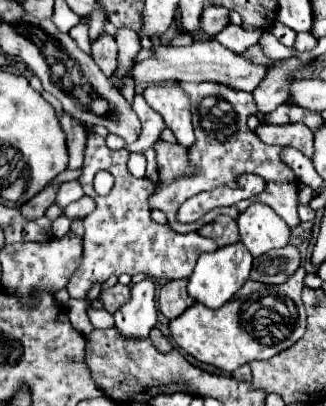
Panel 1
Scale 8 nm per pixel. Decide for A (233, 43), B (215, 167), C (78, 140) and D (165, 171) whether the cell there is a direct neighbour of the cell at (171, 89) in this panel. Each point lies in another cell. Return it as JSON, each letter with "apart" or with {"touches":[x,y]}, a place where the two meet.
{"A":"apart","B":{"touches":[190,113]},"C":"apart","D":{"touches":[181,145]}}

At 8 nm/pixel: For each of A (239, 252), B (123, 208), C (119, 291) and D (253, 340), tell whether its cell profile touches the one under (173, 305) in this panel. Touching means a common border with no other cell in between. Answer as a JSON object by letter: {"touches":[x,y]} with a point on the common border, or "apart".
{"A":{"touches":[188,292]},"B":{"touches":[177,279]},"C":"apart","D":{"touches":[183,311]}}

